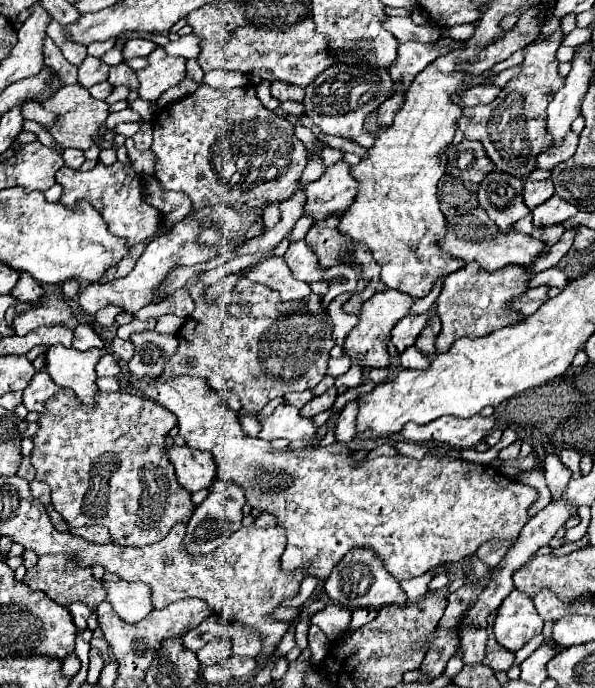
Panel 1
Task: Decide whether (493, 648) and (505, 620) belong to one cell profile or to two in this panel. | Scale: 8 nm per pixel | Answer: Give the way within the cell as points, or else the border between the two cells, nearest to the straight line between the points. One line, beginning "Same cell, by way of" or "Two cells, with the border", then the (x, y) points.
Two cells, with the border (495, 614), (494, 636), (504, 648), (514, 653)

